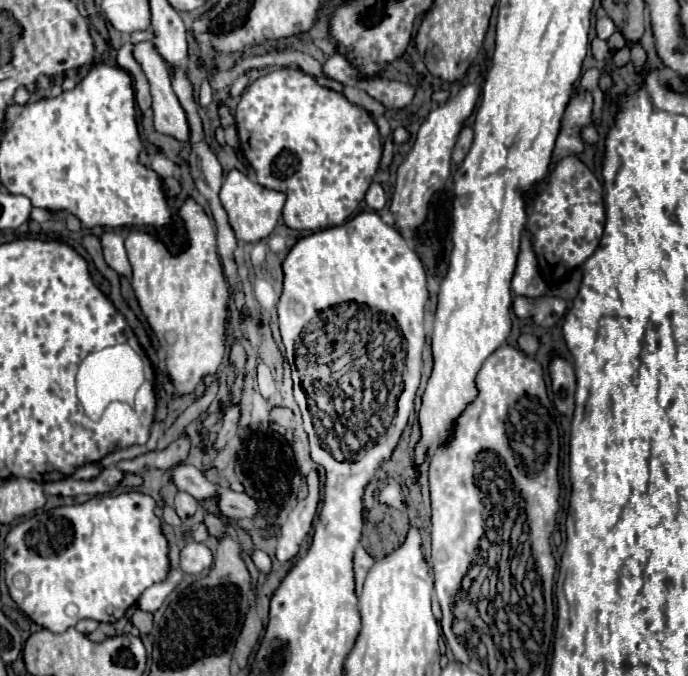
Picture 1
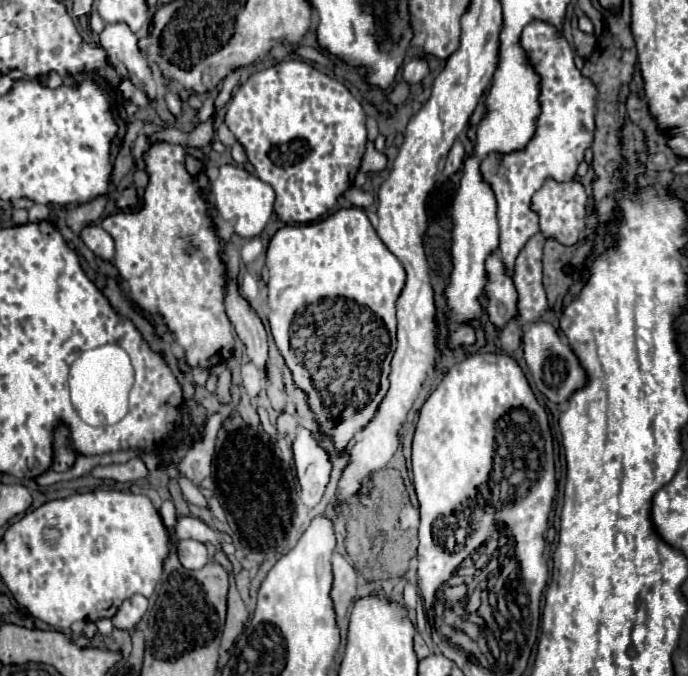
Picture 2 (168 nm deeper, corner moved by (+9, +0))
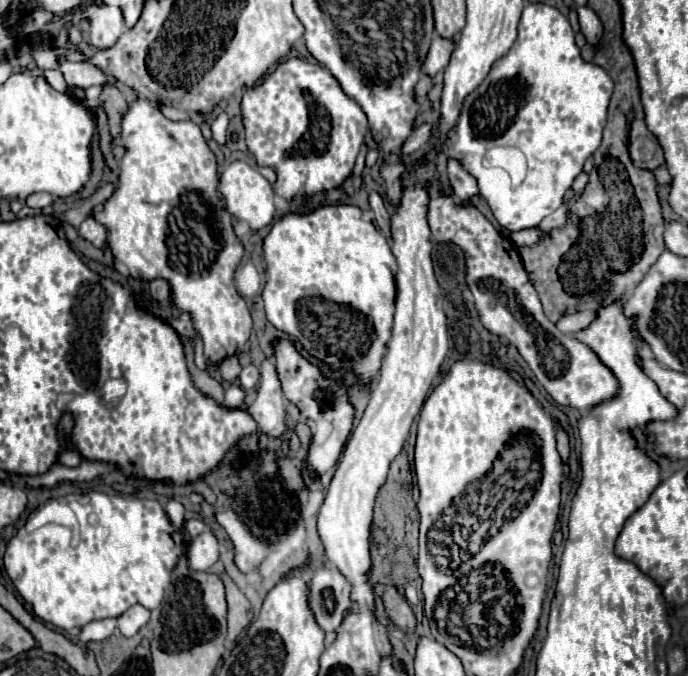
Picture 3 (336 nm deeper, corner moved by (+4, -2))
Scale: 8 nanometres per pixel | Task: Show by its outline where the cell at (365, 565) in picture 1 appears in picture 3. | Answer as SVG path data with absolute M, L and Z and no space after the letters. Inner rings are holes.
M318 568L308 580L308 588L308 604L316 624L324 632L336 630L344 618L344 612L352 606L350 588L344 576L332 568Z

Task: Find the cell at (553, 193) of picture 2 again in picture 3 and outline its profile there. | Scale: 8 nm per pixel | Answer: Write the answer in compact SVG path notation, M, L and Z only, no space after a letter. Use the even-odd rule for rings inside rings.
M560 206L554 214L546 216L546 218L538 224L538 228L540 228L542 232L550 232L552 228L562 228L562 226L566 224L566 212L568 212L568 208L566 208L566 206Z

